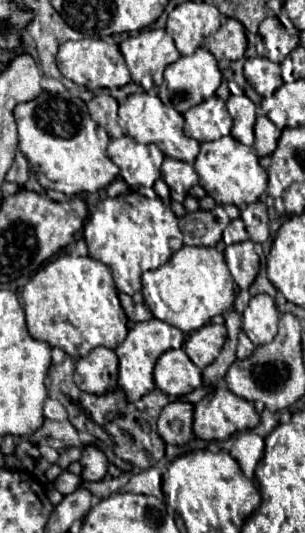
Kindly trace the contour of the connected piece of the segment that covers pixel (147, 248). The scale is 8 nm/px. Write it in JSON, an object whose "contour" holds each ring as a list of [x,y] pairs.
{"contour":[[[131,192],[99,202],[85,224],[85,242],[89,256],[111,268],[117,290],[133,296],[141,290],[141,274],[165,264],[169,256],[183,246],[183,234],[179,232],[175,214],[163,202]]]}

